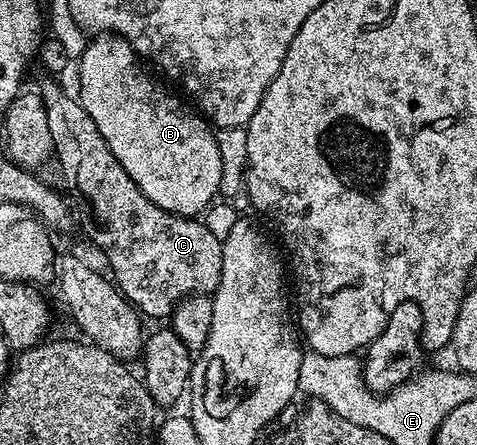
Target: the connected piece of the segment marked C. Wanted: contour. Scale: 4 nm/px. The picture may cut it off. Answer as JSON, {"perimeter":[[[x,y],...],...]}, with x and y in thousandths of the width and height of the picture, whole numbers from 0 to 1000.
{"perimeter":[[[94,189],[82,198],[94,227],[99,276],[107,297],[111,346],[136,384],[136,413],[153,429],[151,456],[157,461],[157,485],[170,492],[170,512],[195,537],[195,548],[212,557],[216,573],[237,600],[235,627],[256,663],[298,712],[361,712],[371,681],[396,665],[419,665],[453,656],[468,607],[470,553],[465,539],[451,535],[428,499],[394,485],[369,485],[363,476],[342,472],[291,427],[291,418],[258,382],[249,355],[233,346],[224,310],[208,301],[208,283],[191,274],[191,256],[170,234],[159,213],[143,216],[119,189]]]}

